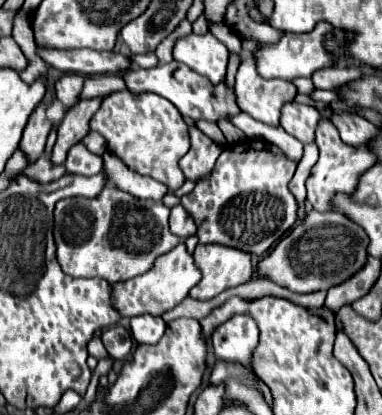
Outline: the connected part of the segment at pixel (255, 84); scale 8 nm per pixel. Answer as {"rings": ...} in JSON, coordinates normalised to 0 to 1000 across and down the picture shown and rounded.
{"rings":[[[644,137],[623,161],[613,224],[628,267],[670,292],[728,306],[733,263],[770,239],[775,210],[743,190],[686,190],[670,176],[665,137]]]}

